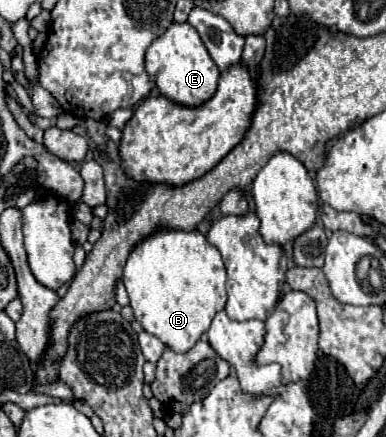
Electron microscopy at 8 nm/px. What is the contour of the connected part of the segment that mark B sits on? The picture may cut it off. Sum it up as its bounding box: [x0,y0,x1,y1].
[123,228,225,352]

